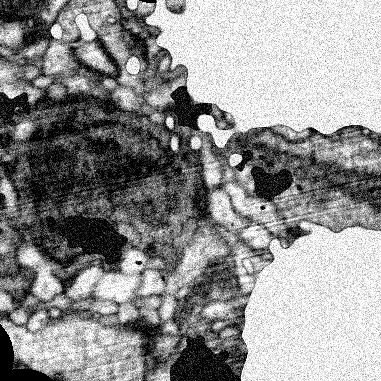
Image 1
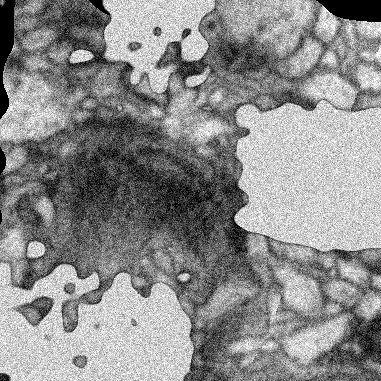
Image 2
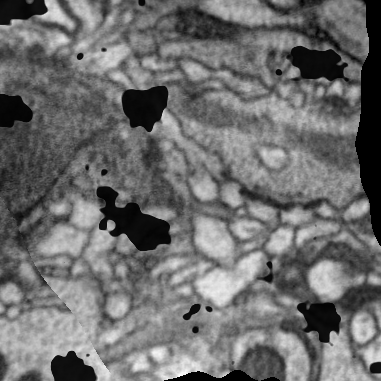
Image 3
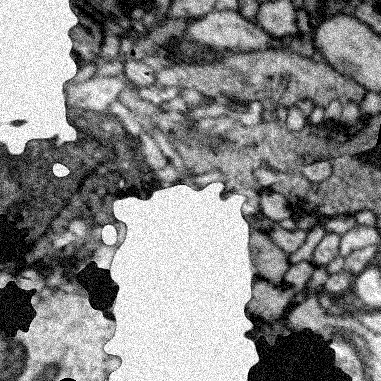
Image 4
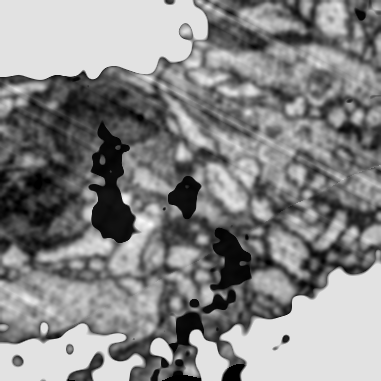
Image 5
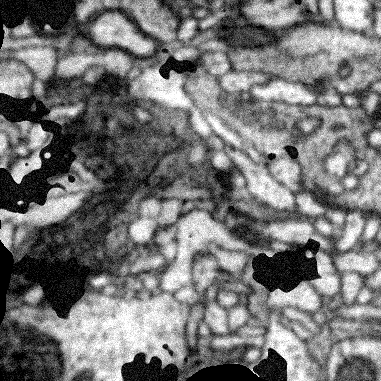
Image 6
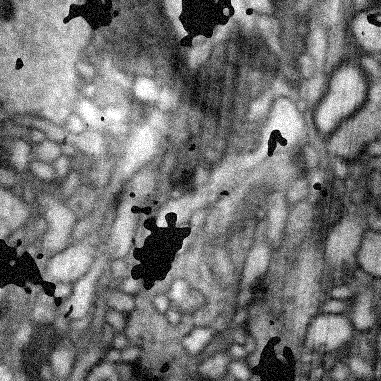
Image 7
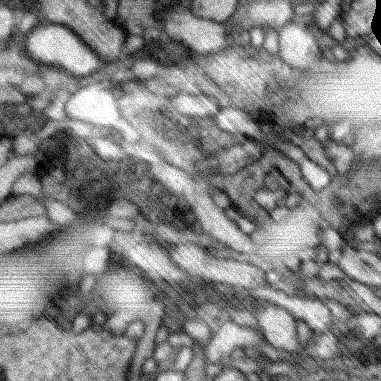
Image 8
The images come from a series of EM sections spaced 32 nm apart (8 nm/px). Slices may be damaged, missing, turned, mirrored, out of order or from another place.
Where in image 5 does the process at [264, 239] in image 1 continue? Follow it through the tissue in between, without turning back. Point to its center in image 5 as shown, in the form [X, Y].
[226, 191]

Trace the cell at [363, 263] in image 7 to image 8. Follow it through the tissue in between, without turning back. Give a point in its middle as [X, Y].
[217, 0]

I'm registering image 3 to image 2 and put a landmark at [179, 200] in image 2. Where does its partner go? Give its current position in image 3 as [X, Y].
[94, 126]

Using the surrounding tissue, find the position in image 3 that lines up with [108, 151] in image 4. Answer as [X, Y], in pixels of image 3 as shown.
[108, 119]

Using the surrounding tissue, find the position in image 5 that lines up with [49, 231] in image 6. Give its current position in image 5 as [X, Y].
[2, 200]

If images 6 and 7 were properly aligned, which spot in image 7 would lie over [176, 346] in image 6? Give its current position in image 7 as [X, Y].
[24, 106]

